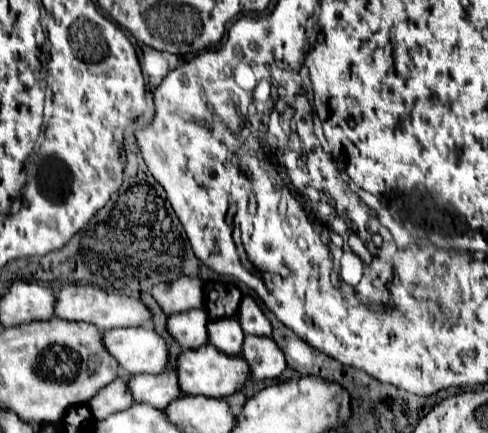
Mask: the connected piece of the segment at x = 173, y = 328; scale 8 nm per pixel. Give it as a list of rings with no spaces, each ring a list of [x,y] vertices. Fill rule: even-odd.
[[[204,308],[172,314],[166,320],[168,334],[182,346],[182,348],[200,348],[208,342],[208,334],[204,332],[204,324],[208,322],[208,314]]]

